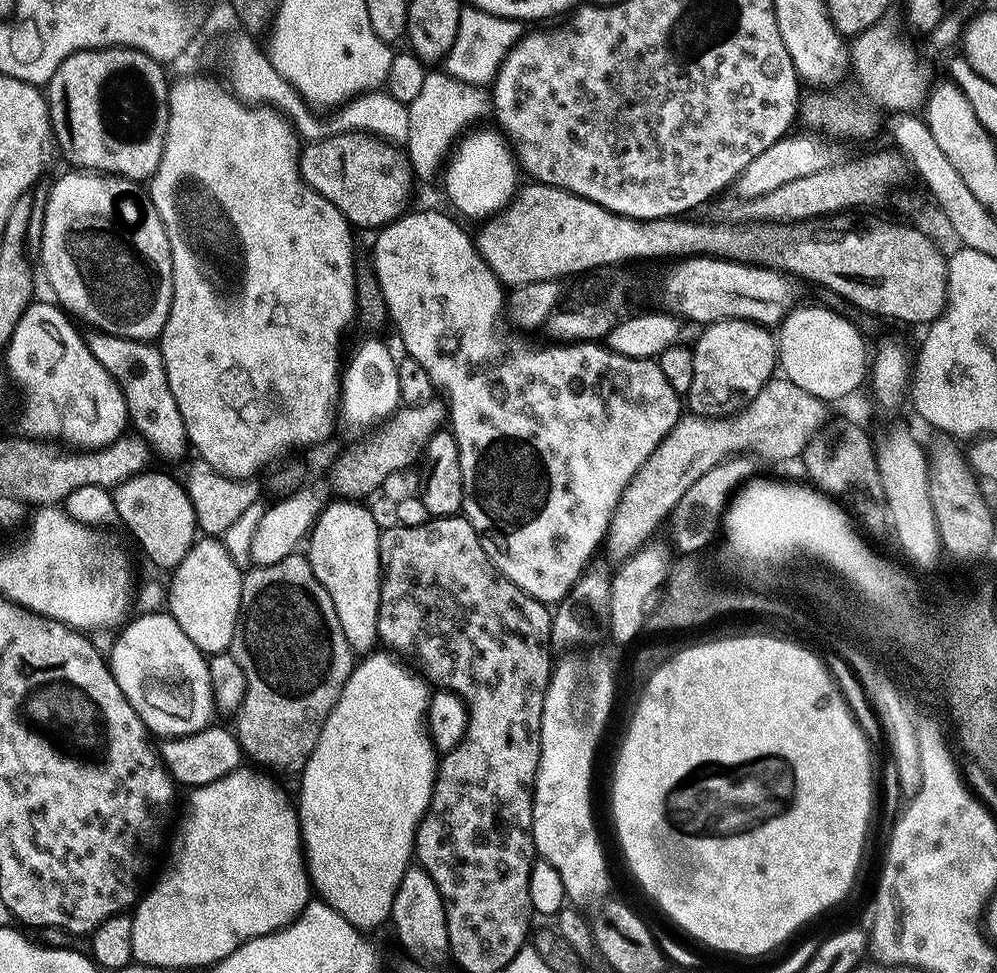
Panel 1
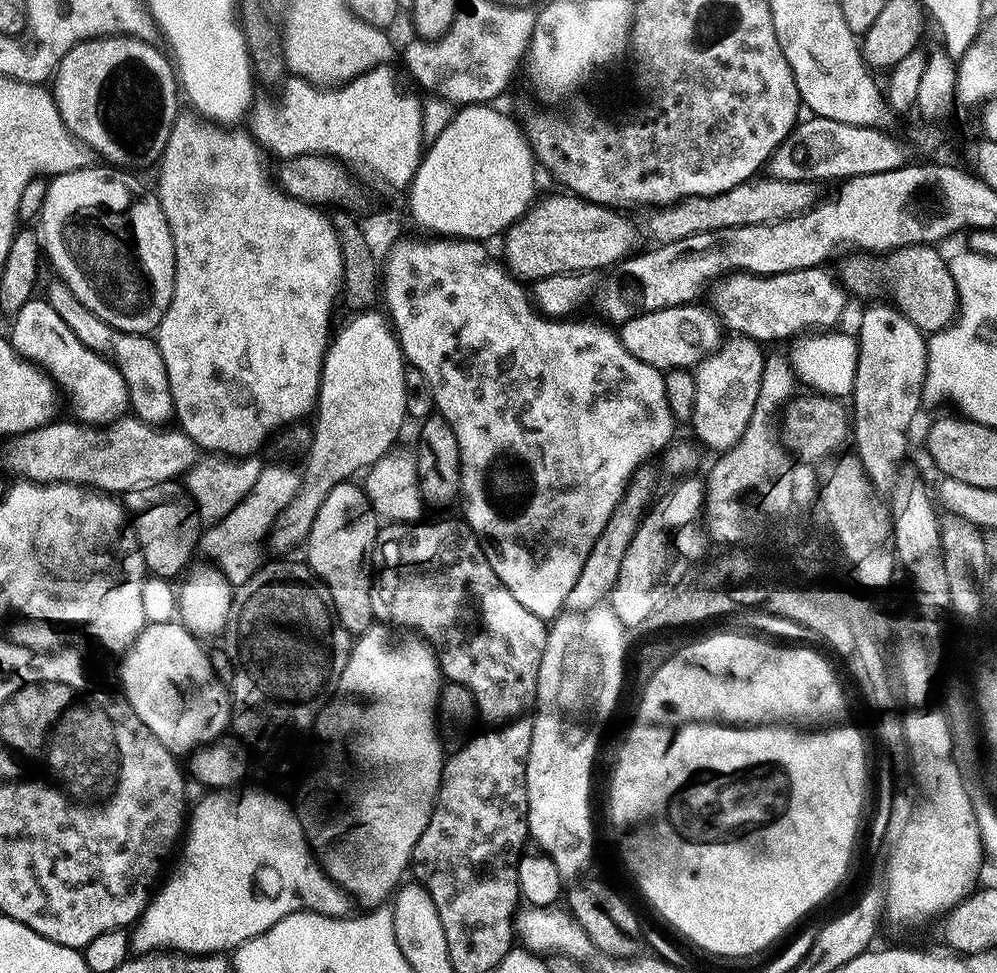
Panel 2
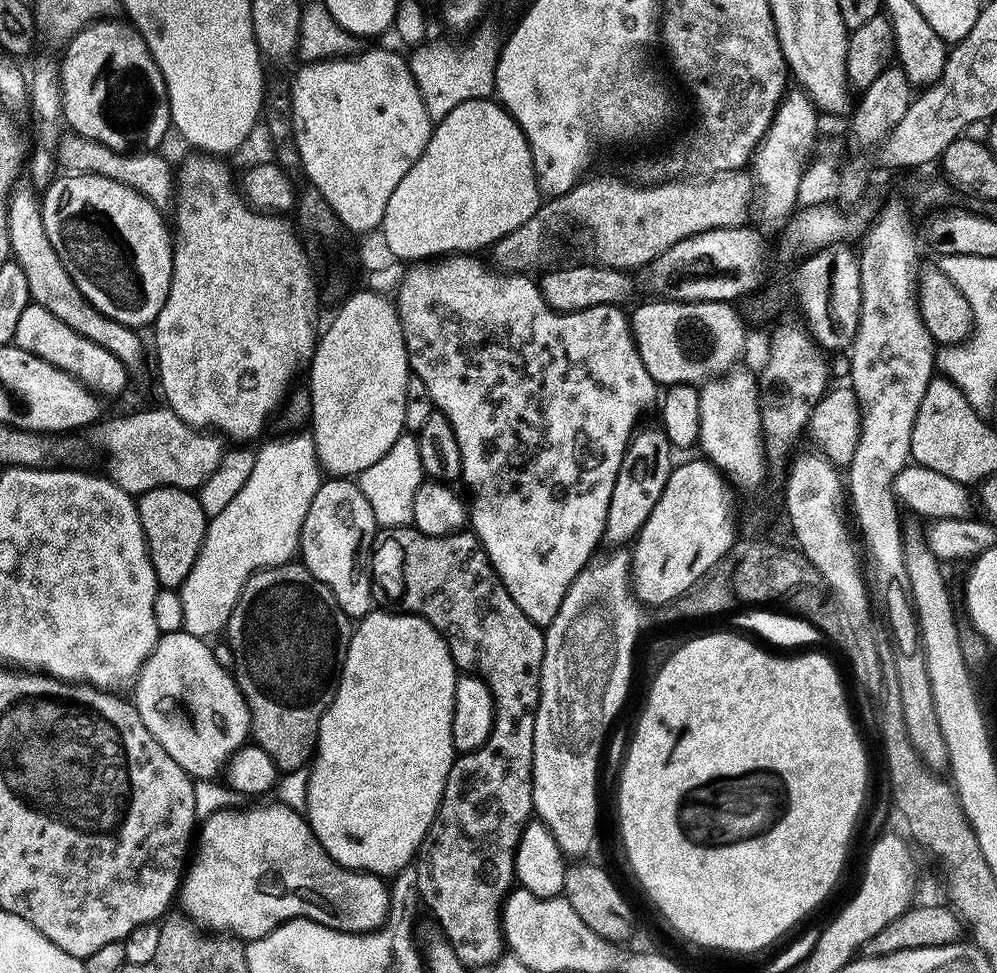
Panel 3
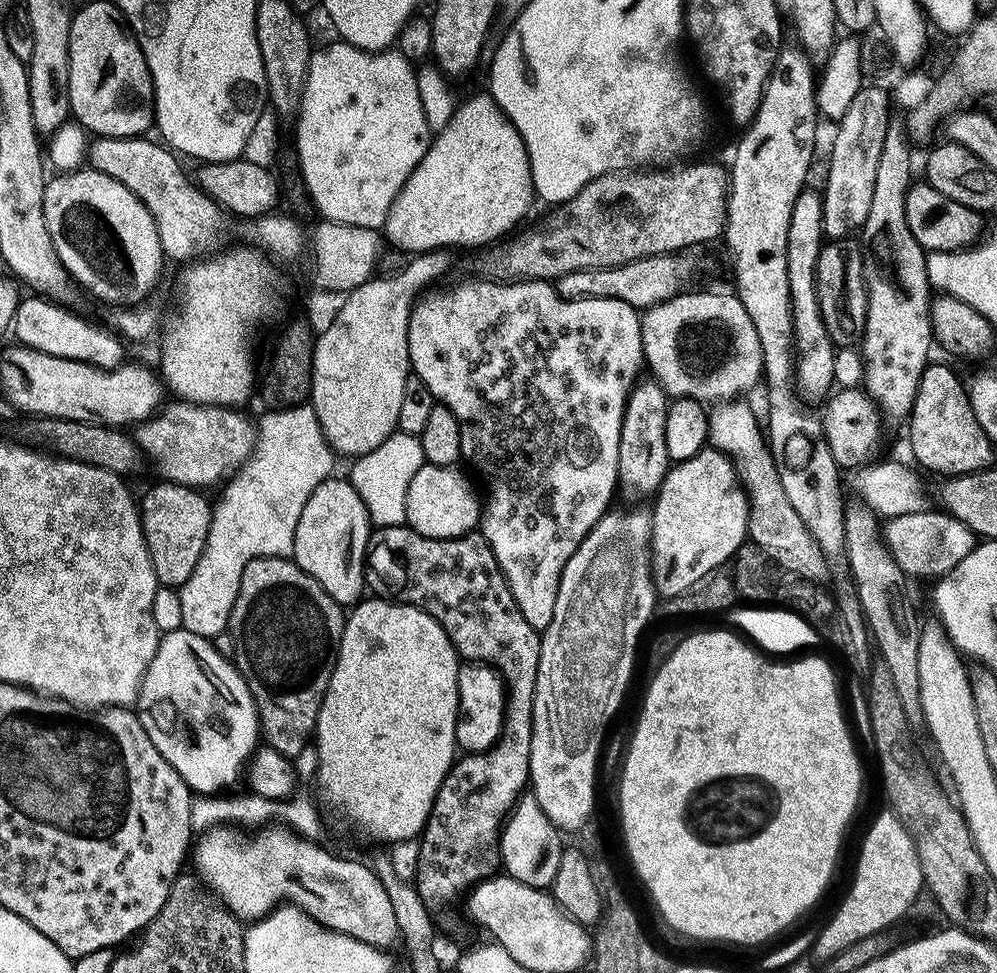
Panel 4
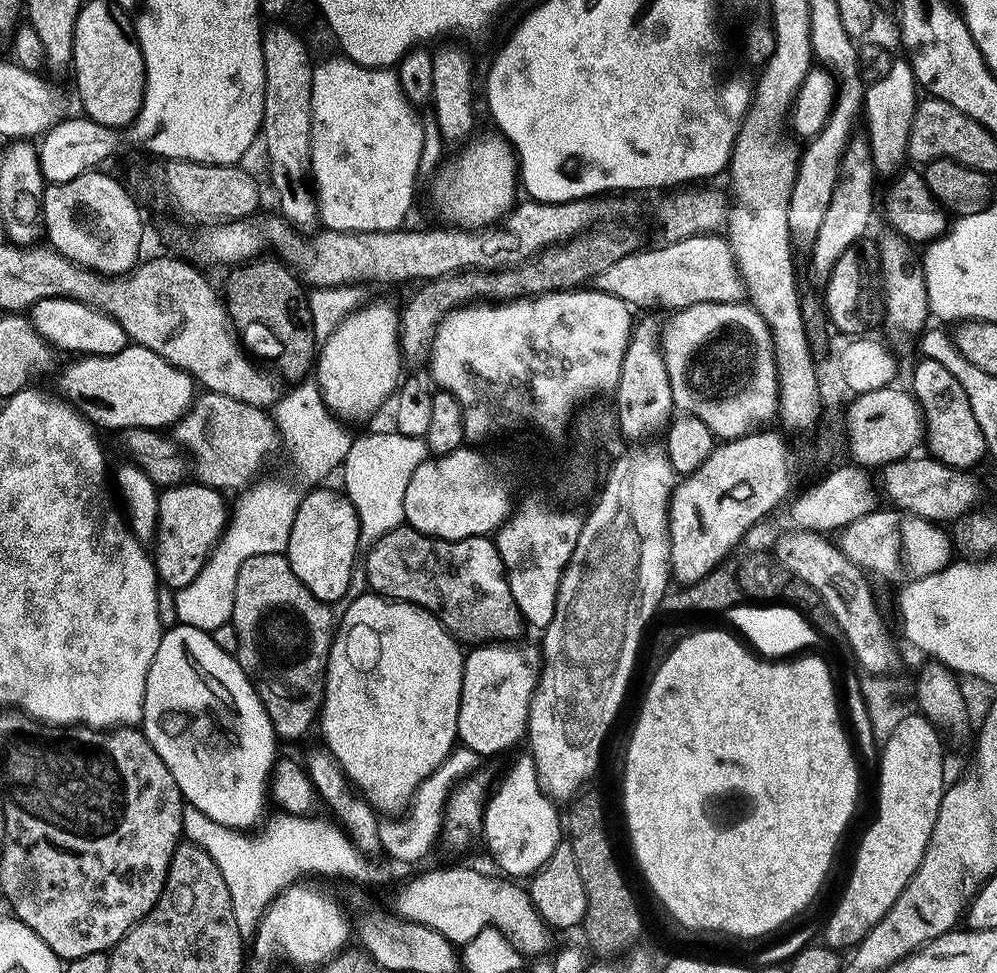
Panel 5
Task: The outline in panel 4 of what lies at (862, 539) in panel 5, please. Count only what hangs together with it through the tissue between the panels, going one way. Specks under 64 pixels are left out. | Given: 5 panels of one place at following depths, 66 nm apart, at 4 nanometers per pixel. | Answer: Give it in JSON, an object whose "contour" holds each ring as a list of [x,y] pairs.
{"contour":[[[927,508],[889,519],[882,530],[888,551],[907,577],[939,578],[962,562],[978,543],[974,532],[943,510]]]}

